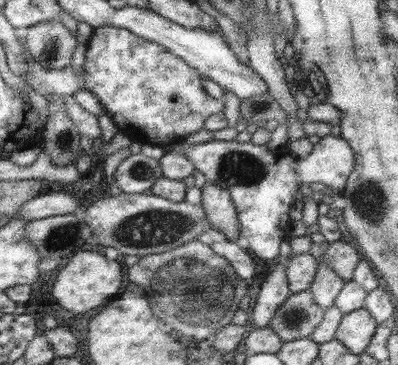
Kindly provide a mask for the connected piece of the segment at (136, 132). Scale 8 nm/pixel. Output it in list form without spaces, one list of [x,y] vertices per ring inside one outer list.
[[[98,26],[91,29],[87,39],[87,53],[83,70],[79,74],[74,68],[64,66],[62,69],[49,70],[29,59],[29,69],[20,75],[38,95],[56,95],[56,97],[74,96],[74,93],[88,91],[102,103],[106,114],[116,125],[119,132],[128,136],[133,142],[150,143],[161,147],[176,143],[189,134],[198,132],[208,115],[222,113],[223,99],[213,99],[201,87],[202,78],[183,59],[172,55],[160,44],[152,43],[134,35],[121,27]]]

